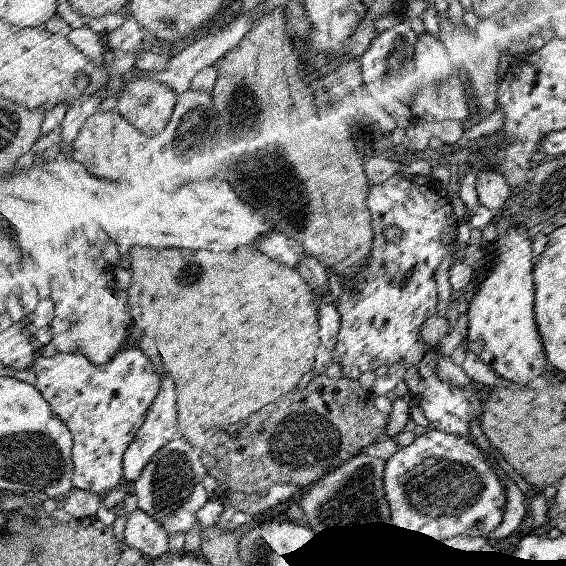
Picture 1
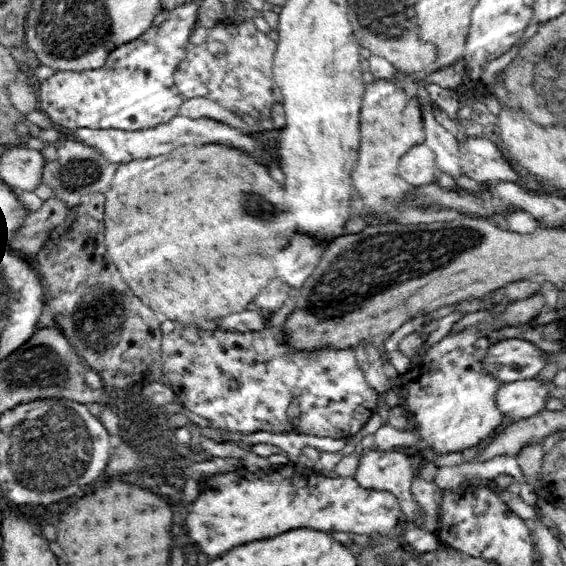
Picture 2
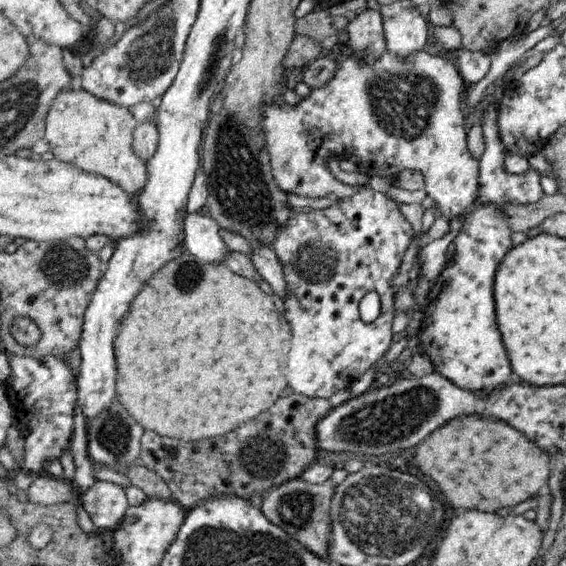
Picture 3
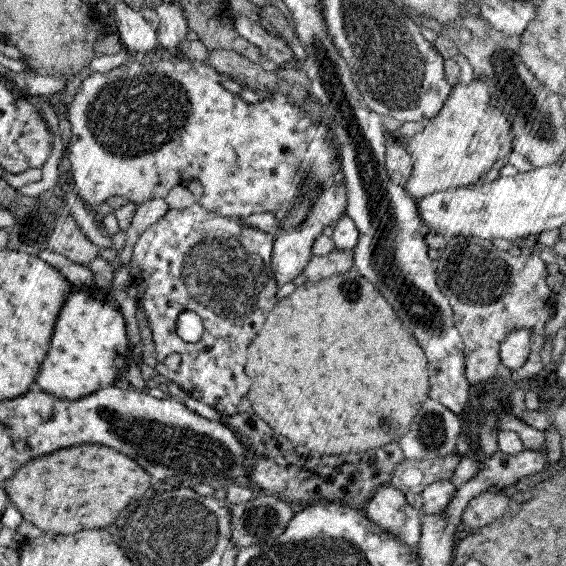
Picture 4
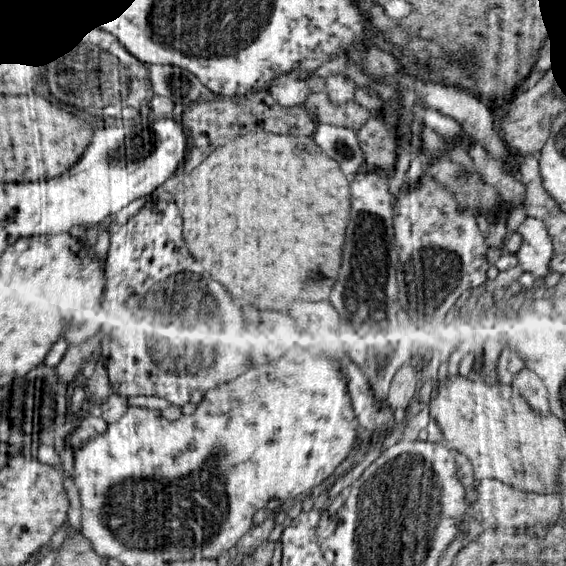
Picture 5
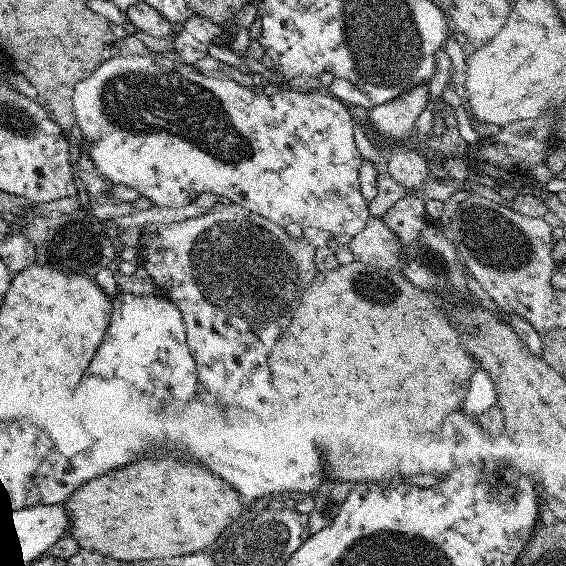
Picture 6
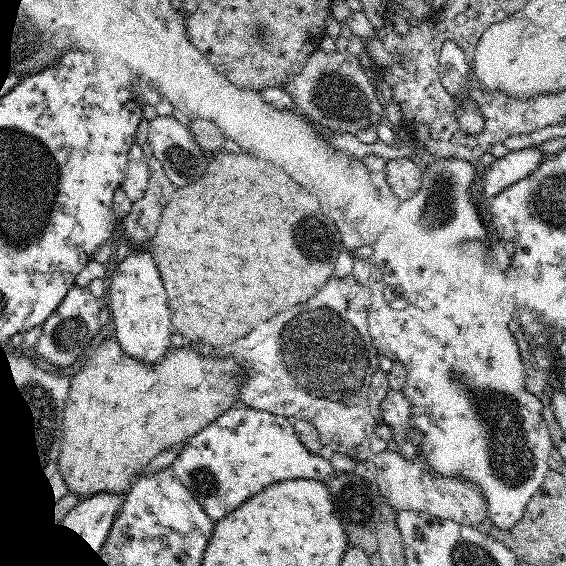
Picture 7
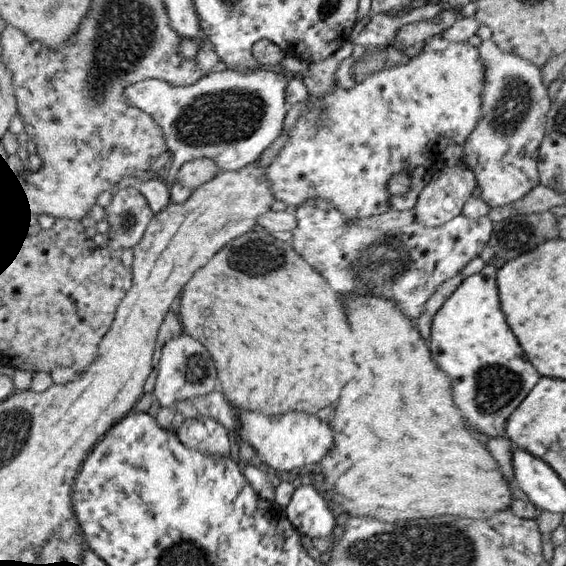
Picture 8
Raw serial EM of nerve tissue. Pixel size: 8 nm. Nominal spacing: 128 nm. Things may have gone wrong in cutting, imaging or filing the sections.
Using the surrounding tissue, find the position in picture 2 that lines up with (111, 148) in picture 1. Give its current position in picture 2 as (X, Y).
(379, 131)

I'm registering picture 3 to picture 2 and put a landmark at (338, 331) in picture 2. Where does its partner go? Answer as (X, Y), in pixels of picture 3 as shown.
(302, 222)

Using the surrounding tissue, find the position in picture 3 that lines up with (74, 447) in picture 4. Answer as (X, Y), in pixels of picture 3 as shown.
(470, 428)

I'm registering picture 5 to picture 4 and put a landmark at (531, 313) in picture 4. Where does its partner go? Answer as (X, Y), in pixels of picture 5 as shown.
(470, 229)

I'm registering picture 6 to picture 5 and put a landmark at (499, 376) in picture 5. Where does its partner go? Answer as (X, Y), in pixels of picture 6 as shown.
(524, 135)

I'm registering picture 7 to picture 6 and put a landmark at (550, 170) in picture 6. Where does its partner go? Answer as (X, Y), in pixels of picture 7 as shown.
(407, 35)

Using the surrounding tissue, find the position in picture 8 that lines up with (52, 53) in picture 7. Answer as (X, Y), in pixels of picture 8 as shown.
(80, 520)

